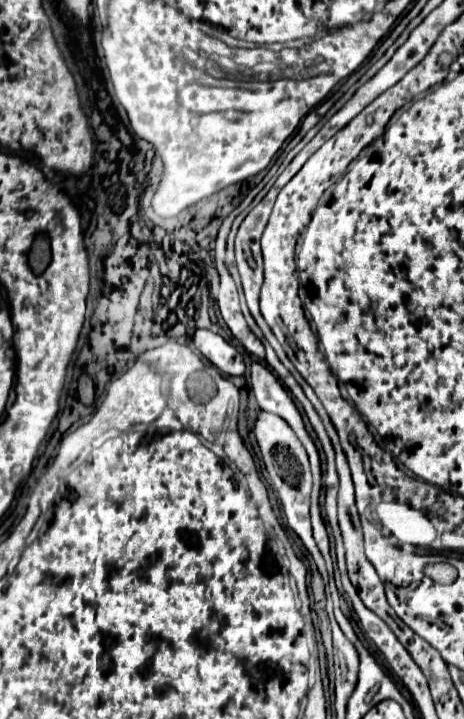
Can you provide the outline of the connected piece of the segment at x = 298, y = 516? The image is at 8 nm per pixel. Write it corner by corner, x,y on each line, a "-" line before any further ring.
260,411
258,413
258,421
256,421
256,427
254,427
254,433
256,433
256,439
258,439
258,445
260,445
260,451
262,451
262,461
266,465
266,471
272,479
272,487
278,495
278,499
282,501
282,509
284,509
284,515
286,515
286,521
288,521
288,527
302,539
304,547
310,551
310,555
320,571
320,575
325,583
326,588
326,611
330,620
330,626
332,628
332,638
334,649
346,649
346,659
350,655
350,649
352,649
352,661
346,661
348,667
346,667
346,681
342,681
342,687
338,689
344,689
346,685
346,697
352,695
354,687
356,687
356,681
358,681
358,653
354,649
354,645
345,637
344,633
340,629
334,614
333,603
328,590
329,575
324,565
324,559
312,539
312,526
310,520
310,498
312,491
312,473
310,469
310,463
308,463
308,455
306,455
306,449
302,447
300,439
292,433
292,429
286,425
286,421
282,421
282,417
278,415
272,415
272,413
266,413
266,411

